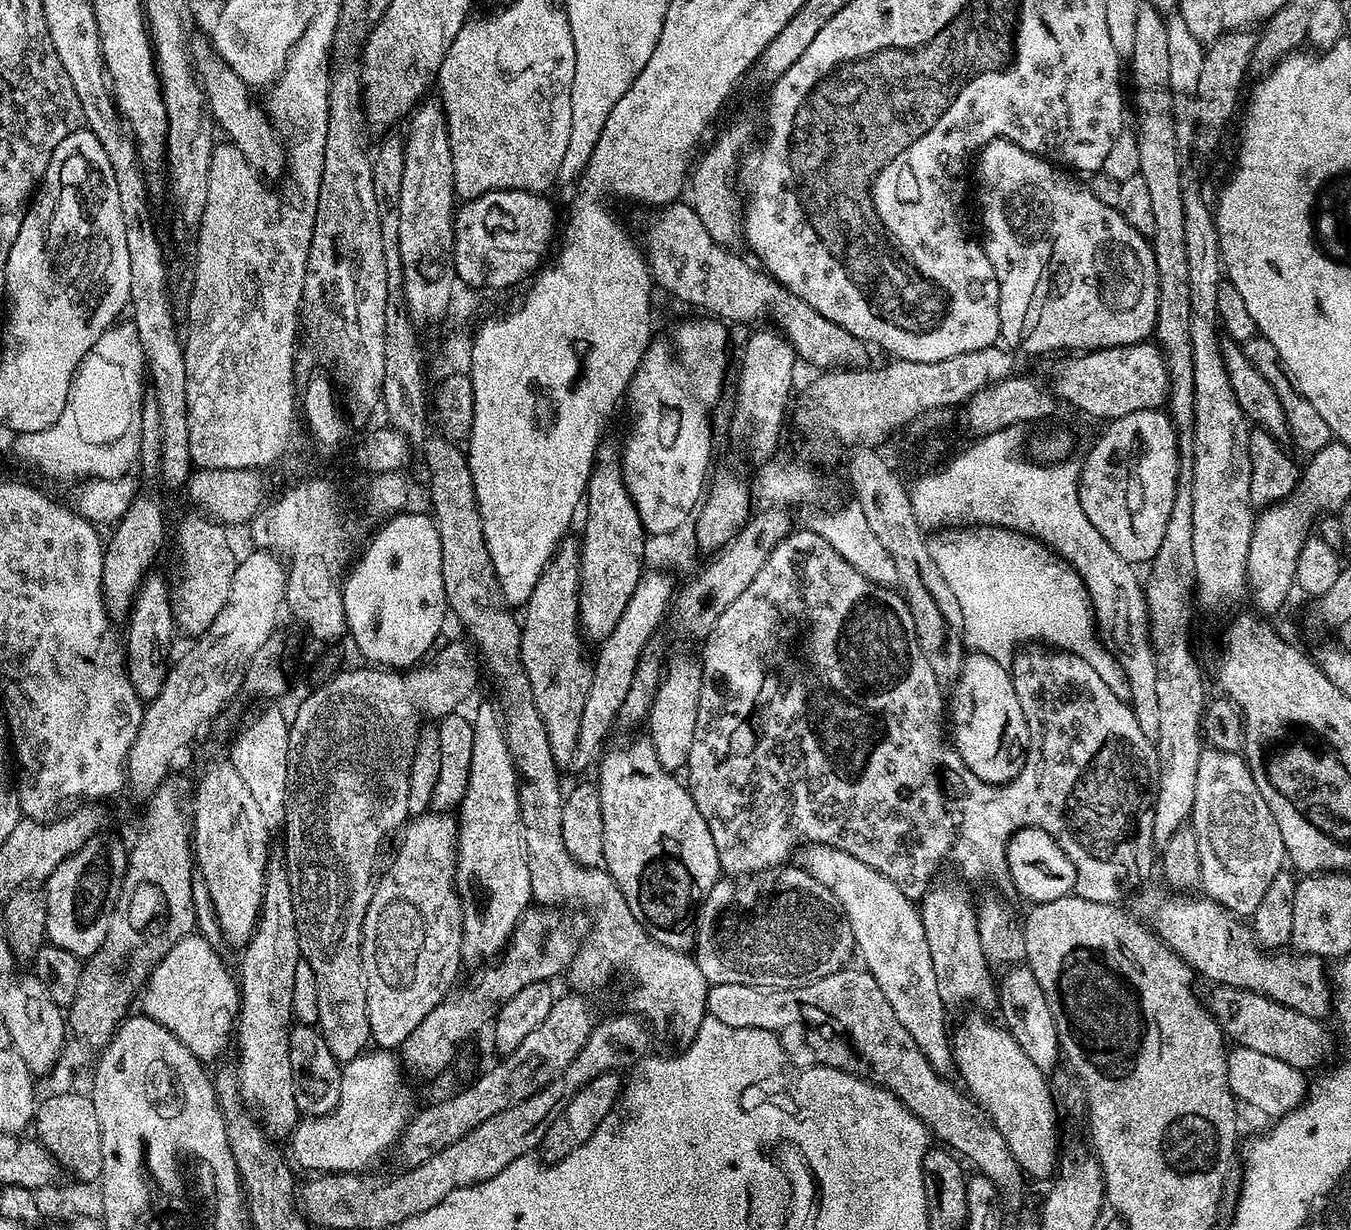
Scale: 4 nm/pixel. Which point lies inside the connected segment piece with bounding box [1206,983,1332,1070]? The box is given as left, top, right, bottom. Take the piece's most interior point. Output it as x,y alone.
1253,1020

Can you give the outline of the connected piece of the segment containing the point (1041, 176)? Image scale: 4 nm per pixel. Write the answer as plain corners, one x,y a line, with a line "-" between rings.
998,139
992,140
985,148
980,149
974,160
974,192
980,195
980,220
984,223
984,236
982,243
984,253
990,258
990,266
994,266
994,274
998,278
1000,287
1000,340
1003,341
1009,349
1020,352
1060,352
1063,348
1072,348
1068,350
1095,350
1098,348
1124,348
1127,344
1143,344
1153,335
1156,326
1156,315
1158,314
1158,302
1160,301
1160,279
1158,278
1158,266
1156,265
1156,251
1152,249
1149,237
1142,235
1138,230
1134,230
1128,225
1128,220
1111,203
1107,204
1104,200
1099,200
1088,188
1083,188
1075,175
1069,174
1063,167
1053,166
1045,157
1036,156
1033,152
1022,150
1013,140

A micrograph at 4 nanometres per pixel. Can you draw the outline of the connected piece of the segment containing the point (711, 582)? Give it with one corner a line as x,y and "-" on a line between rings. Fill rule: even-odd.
768,506
764,510
765,512
760,512
757,516
755,513
749,519
731,545
719,553
720,561
709,572
703,573
704,588
716,590
715,611
717,613
724,612
726,606
730,606
730,602
734,602
734,598
738,598
738,594
742,594
742,590
746,590
746,586
750,586
750,582
756,577
758,570
762,570
766,558
770,558
774,546
778,546
778,542
782,542
794,530
794,524
788,517
789,509
787,507

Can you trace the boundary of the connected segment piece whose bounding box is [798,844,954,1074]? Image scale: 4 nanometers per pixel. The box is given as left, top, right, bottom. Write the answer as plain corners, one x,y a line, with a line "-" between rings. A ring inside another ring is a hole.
808,844
798,860
799,867
808,872
815,880
823,884
830,884
841,911
851,926
852,938
857,951
862,952
866,962
865,967
872,973
872,977
881,986
886,1000
894,1007
898,1020
906,1027
910,1036
918,1043
918,1048
926,1055
933,1069
941,1074
953,1071
952,1045
950,1027
946,1024
948,1010
938,994
937,979
934,975
934,964
931,961
930,948
926,941
925,927
919,909
896,883
886,878
874,867
866,866
853,855
831,847
829,844

